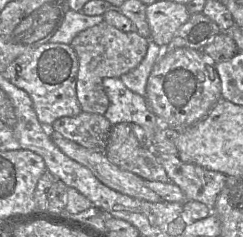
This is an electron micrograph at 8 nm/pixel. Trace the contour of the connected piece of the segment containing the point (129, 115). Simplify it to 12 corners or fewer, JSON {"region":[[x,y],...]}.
{"region":[[104,78],[104,115],[112,126],[133,123],[152,134],[161,121],[146,98],[120,78]]}

